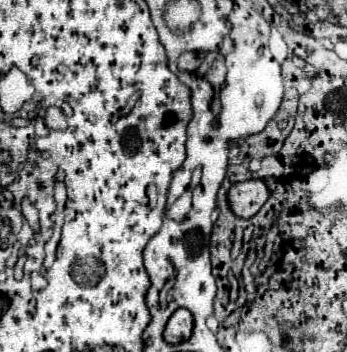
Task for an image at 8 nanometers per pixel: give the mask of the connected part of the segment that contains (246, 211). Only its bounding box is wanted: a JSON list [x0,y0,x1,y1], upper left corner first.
[228,179,270,217]

